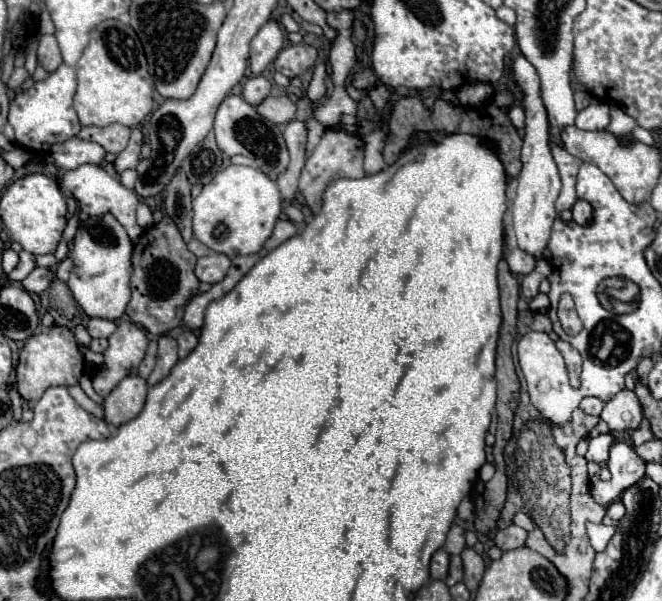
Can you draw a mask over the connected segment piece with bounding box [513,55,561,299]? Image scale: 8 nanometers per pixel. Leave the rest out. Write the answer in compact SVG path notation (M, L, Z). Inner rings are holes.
M519 55L513 61L513 73L515 73L515 79L517 79L519 87L525 93L523 105L525 105L525 115L527 115L525 139L523 139L523 149L521 149L523 167L521 167L521 173L517 177L517 195L515 195L515 201L513 201L513 229L515 229L515 235L517 235L519 249L533 255L533 257L537 257L537 265L535 265L533 273L525 275L523 281L521 281L523 295L527 299L533 299L539 293L541 279L551 275L551 265L543 257L543 251L545 251L545 247L549 243L553 221L557 219L555 199L557 199L557 195L561 191L561 179L559 179L559 171L557 171L557 165L555 165L551 149L549 149L549 121L547 121L545 105L541 101L539 75L537 75L535 67L523 55Z

